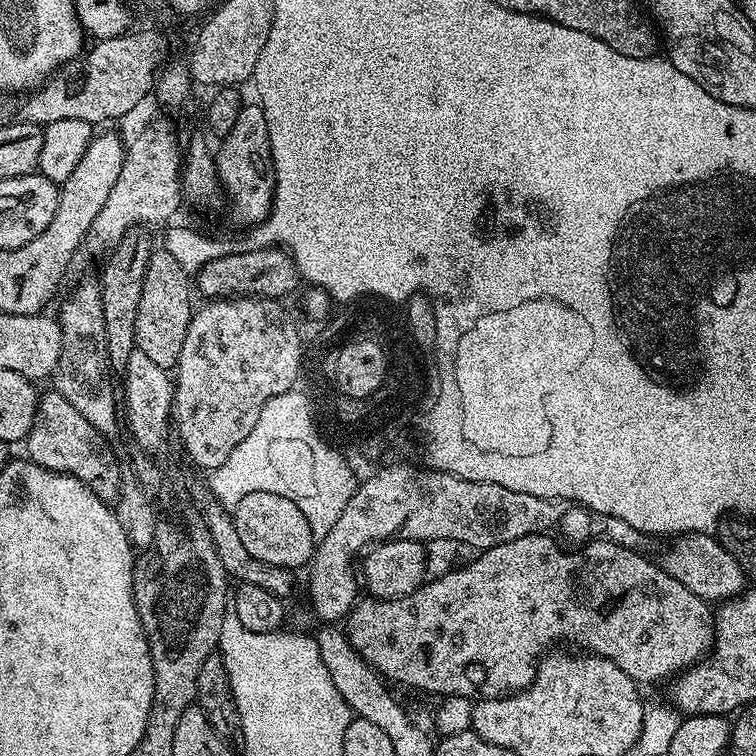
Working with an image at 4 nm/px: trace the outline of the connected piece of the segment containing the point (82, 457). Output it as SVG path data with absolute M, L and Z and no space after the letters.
M55 390L45 391L41 395L36 407L36 417L34 426L30 430L26 441L27 459L33 460L35 464L40 464L51 472L61 472L67 476L78 478L98 498L105 502L112 502L120 494L122 475L120 476L120 466L116 462L116 456L112 453L109 437L103 436L62 394Z

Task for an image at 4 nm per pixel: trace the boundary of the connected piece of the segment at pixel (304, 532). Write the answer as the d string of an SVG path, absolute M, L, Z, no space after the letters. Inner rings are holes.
M251 492L239 500L234 509L234 519L242 542L258 562L270 562L270 566L286 566L303 569L312 559L314 537L306 516L290 498L275 496L269 492Z

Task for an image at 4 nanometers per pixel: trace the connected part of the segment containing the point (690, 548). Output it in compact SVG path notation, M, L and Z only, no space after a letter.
M702 532L681 534L671 541L664 552L662 566L670 578L678 578L686 590L694 590L698 598L709 602L723 602L740 595L746 587L746 577L742 566L738 566L731 554L720 544L715 535Z

